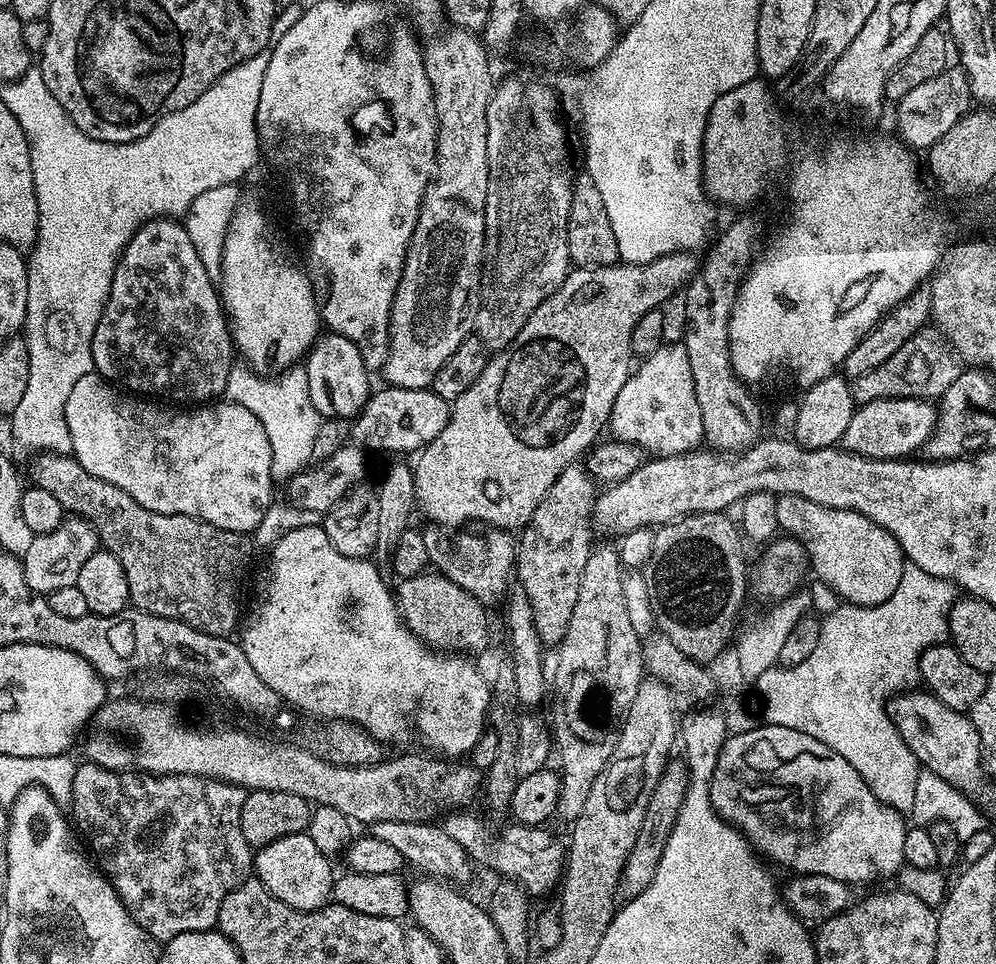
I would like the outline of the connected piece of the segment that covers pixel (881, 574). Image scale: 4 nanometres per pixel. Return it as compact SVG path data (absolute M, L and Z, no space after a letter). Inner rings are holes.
M798 494L776 496L776 502L779 531L800 541L808 551L811 571L815 575L817 572L821 582L844 599L841 601L869 608L894 594L898 570L905 567L906 557L900 543L886 529L854 510L827 508L810 502L810 498L798 498Z

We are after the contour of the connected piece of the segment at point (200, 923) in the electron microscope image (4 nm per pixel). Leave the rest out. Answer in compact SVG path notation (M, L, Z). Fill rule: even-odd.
M87 762L81 763L77 767L72 779L72 798L70 809L76 815L75 827L80 827L79 835L84 835L83 843L92 847L91 855L101 872L108 877L108 882L119 896L121 902L126 906L126 910L158 942L167 942L174 939L178 934L187 932L210 931L218 925L218 910L226 898L245 880L249 879L254 868L254 849L246 842L242 834L242 802L244 801L245 789L237 784L225 784L222 780L211 780L209 776L149 776L138 772L111 772L108 768L100 768L97 764Z

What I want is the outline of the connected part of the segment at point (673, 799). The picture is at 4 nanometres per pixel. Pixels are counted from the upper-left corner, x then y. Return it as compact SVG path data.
M669 763L656 783L656 789L652 791L652 797L648 803L648 809L642 822L642 830L638 830L638 838L634 842L634 850L626 858L626 866L620 875L620 892L625 897L631 898L642 894L646 886L654 878L658 870L658 862L662 858L662 850L666 838L670 838L670 830L678 818L678 810L684 805L684 795L688 789L688 770L683 763Z

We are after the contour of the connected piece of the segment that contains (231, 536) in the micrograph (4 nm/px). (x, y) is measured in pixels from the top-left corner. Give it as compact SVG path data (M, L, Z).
M41 452L35 458L31 483L42 490L50 490L50 494L62 502L65 513L92 523L103 551L114 554L114 558L122 562L122 570L126 570L128 599L135 611L186 622L186 626L194 626L194 630L202 634L231 637L237 631L242 620L240 587L248 572L248 544L241 533L222 530L193 516L146 510L146 506L134 502L126 490L118 490L118 486L94 478L94 474L90 474L90 470L79 464L73 455L55 456L53 452Z

